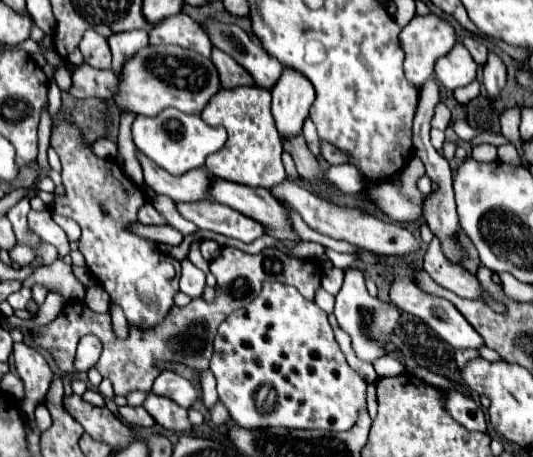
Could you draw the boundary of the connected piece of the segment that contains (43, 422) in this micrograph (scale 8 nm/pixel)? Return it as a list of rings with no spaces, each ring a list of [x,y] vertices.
[[[38,406],[36,408],[36,426],[38,426],[38,430],[44,432],[50,424],[52,424],[52,418],[50,418],[48,408],[46,406]]]

